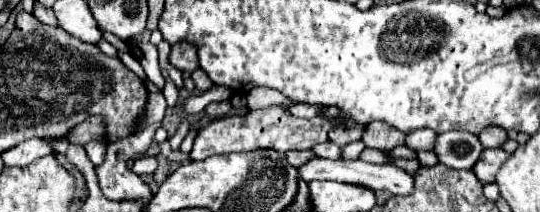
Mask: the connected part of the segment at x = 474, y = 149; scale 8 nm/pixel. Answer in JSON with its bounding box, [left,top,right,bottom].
[435,132,481,170]

